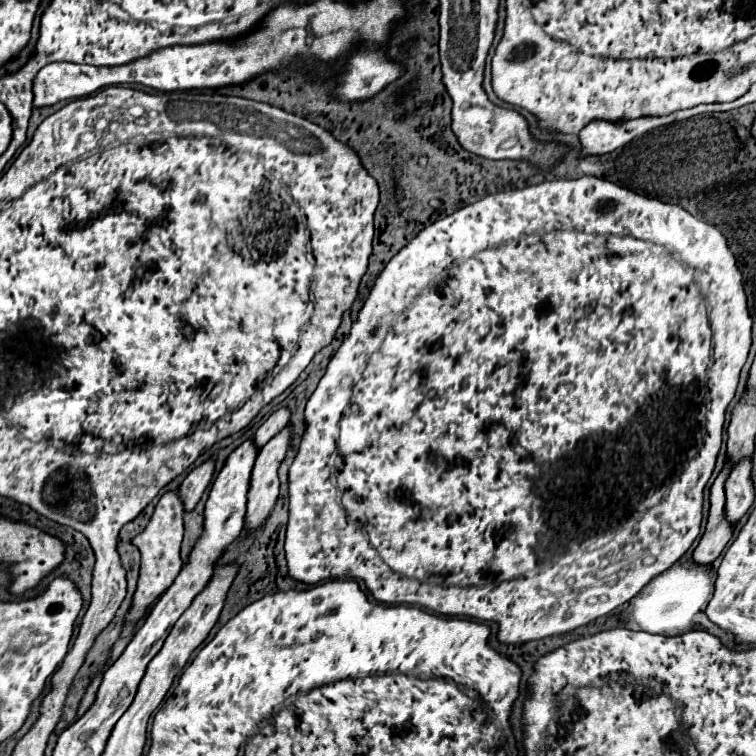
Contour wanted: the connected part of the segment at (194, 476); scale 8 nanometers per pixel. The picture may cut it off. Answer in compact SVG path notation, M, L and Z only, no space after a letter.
M208 458L206 462L202 462L200 466L196 466L188 472L186 480L180 486L180 496L184 498L186 510L192 510L196 506L196 502L200 500L200 496L208 488L212 474L214 474L214 458Z

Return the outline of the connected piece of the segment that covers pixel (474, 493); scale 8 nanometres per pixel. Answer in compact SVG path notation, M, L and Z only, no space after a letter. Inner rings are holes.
M584 176L584 178L576 178L576 180L554 180L554 182L542 182L536 186L528 186L522 190L508 190L508 192L496 192L490 194L474 204L468 204L464 208L458 208L456 212L448 214L446 218L440 218L438 222L426 226L418 236L414 236L382 270L382 274L378 276L368 300L364 302L362 310L358 312L356 322L352 324L352 330L348 334L348 338L342 342L342 346L338 348L338 352L332 356L326 374L322 376L322 380L318 382L318 388L314 390L314 394L308 400L306 406L306 432L302 436L300 442L300 450L290 466L290 520L288 520L288 528L286 528L286 560L288 560L288 572L292 578L304 582L304 584L318 584L324 580L334 580L334 578L360 578L364 580L368 592L374 596L374 600L378 602L386 602L386 604L412 604L412 606L422 606L428 610L434 610L436 614L444 614L444 616L466 616L466 618L476 618L476 620L484 620L484 622L496 622L500 624L500 636L502 642L508 644L520 644L520 642L528 642L528 640L540 640L546 636L554 636L554 634L564 634L570 632L578 626L590 624L592 620L606 616L608 612L612 612L614 608L618 608L620 604L628 602L630 598L634 598L654 576L662 574L664 570L668 570L696 540L696 536L700 534L700 522L702 522L702 502L704 502L704 486L712 476L714 464L716 464L716 456L720 450L720 434L722 434L722 424L724 424L724 412L730 404L730 400L736 394L736 386L738 386L738 378L740 378L740 370L746 362L748 350L750 350L750 330L752 330L752 318L748 314L746 308L746 294L744 291L744 283L742 274L736 266L736 258L730 252L726 238L722 236L720 230L716 230L712 224L702 222L698 218L694 218L690 212L686 212L682 206L678 204L666 204L662 200L656 198L648 198L642 196L638 192L632 192L628 188L622 188L618 184L612 184L604 178L594 178L594 176ZM586 232L598 232L598 234L618 234L618 236L598 236L598 234L586 234ZM672 254L678 254L682 262L686 262L688 266L694 268L694 278L692 278L692 270L688 266L684 266L680 260L676 260ZM714 346L714 354L712 354L712 366L708 370L708 394L710 394L710 406L708 406L708 414L706 414L706 368L710 364L710 350ZM374 550L378 552L378 556L384 560L384 564L374 564Z

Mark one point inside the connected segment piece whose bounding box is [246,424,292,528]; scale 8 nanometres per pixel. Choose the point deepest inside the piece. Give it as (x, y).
(264, 485)

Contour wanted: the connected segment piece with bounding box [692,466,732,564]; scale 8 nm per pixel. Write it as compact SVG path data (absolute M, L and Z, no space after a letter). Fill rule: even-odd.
M724 466L724 470L710 488L710 510L708 510L706 532L702 534L698 546L692 552L692 560L696 564L714 562L726 548L728 540L732 538L732 526L728 526L728 522L724 520L724 482L730 474L730 468L732 466Z

